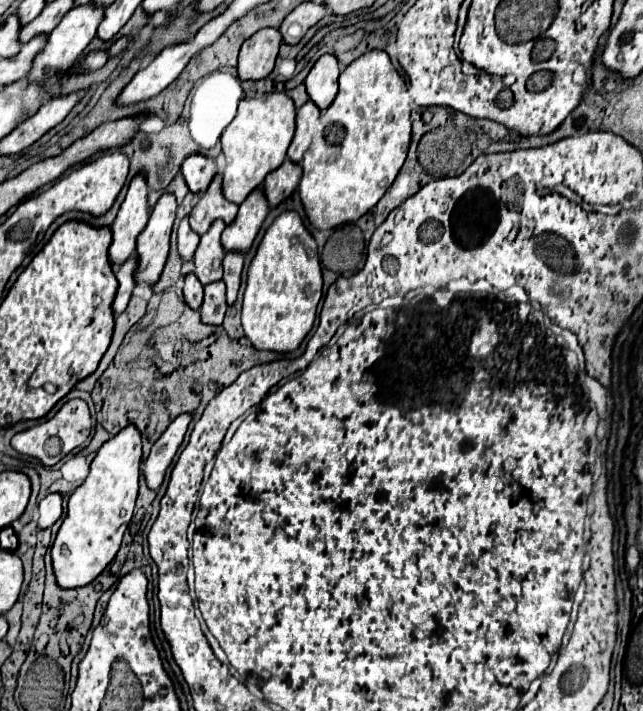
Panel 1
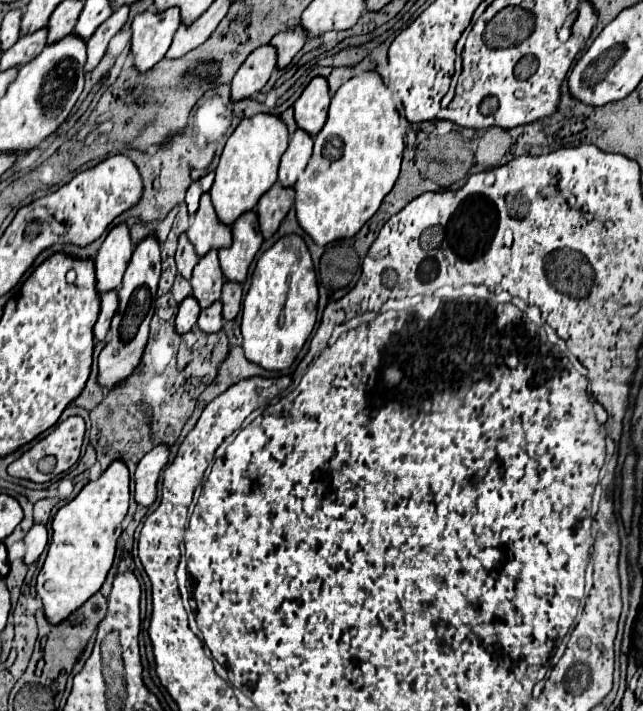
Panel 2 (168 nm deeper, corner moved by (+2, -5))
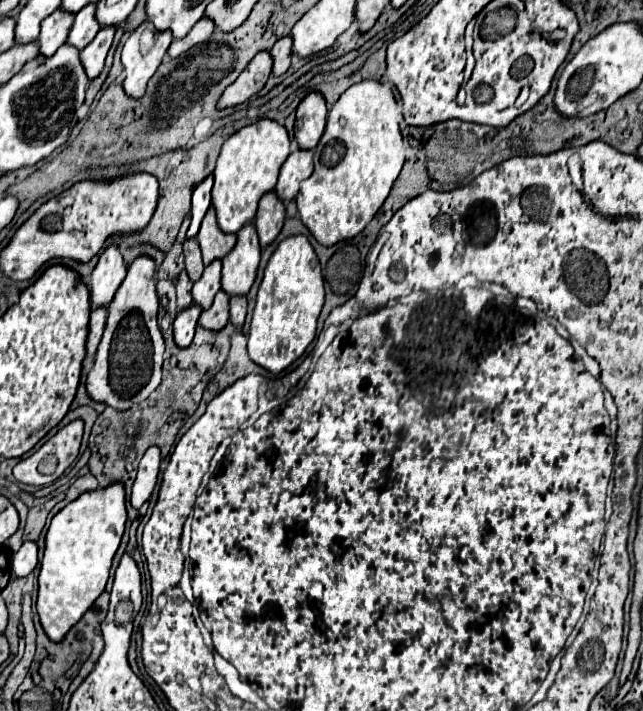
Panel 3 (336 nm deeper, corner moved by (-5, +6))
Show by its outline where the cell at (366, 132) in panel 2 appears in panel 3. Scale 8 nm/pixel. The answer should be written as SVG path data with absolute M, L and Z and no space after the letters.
M361 80L353 84L339 96L335 106L329 110L325 134L315 148L315 170L307 180L301 182L301 190L295 198L303 224L311 230L319 244L333 246L341 240L357 236L385 202L405 162L405 144L397 116L399 114L393 88L391 84L379 80Z

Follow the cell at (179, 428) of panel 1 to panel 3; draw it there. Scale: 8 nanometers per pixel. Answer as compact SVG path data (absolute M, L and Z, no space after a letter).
M151 446L139 462L137 478L131 490L131 504L135 508L141 508L141 504L149 500L149 496L153 494L159 476L159 464L161 464L161 450L157 446Z

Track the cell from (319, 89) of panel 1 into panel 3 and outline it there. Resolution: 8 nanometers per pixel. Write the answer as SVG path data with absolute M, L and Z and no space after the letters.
M321 92L307 94L301 104L297 106L297 120L295 120L295 138L299 140L301 148L315 148L327 120L327 104Z

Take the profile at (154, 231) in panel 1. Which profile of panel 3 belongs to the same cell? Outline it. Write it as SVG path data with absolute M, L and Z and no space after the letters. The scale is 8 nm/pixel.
M139 256L129 266L125 280L121 282L113 302L109 304L107 326L97 348L95 366L87 376L87 392L93 400L105 402L115 410L129 410L135 404L147 400L147 396L161 382L163 364L163 336L157 326L159 296L155 290L155 260L151 256Z

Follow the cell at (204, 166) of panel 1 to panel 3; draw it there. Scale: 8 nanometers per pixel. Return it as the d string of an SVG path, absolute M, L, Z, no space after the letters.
M209 176L207 180L201 182L201 186L195 188L193 192L193 206L191 206L191 228L187 232L187 236L195 236L199 230L199 224L207 212L207 208L211 206L211 186L213 186L213 176Z

